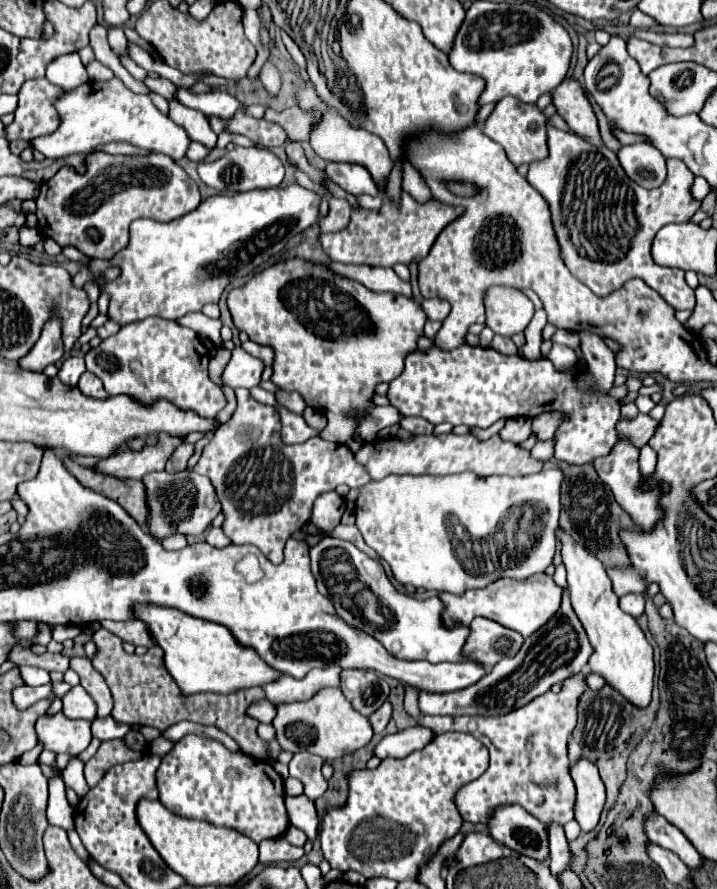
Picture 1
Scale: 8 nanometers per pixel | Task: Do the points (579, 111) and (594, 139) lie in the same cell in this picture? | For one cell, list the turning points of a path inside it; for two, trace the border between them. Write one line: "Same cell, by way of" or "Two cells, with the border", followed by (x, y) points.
Same cell, by way of (587, 124)

